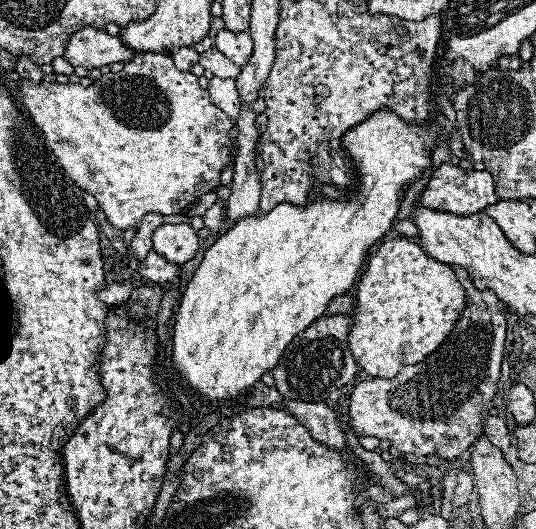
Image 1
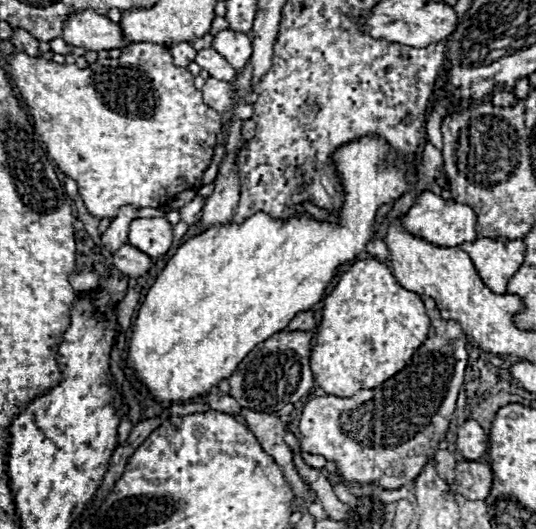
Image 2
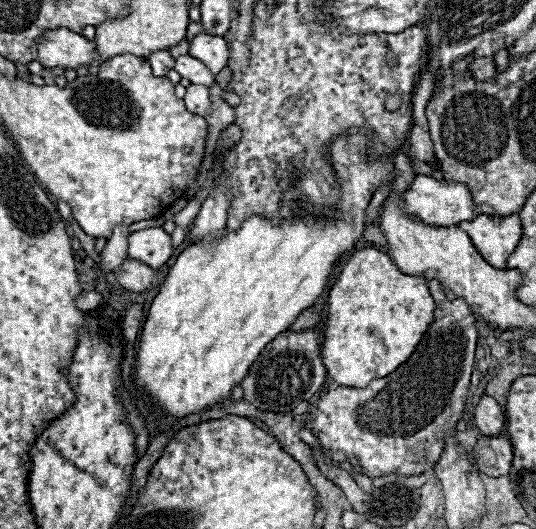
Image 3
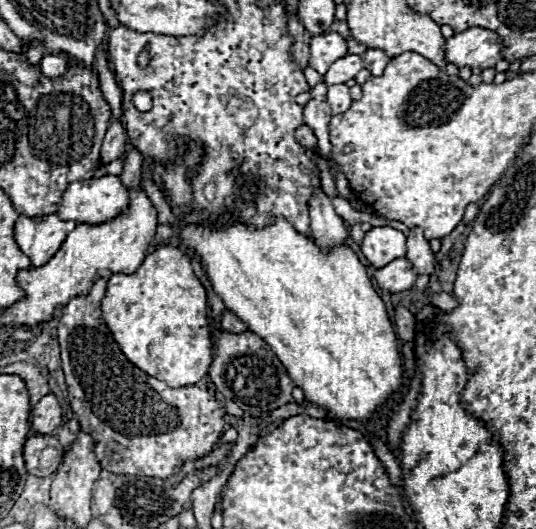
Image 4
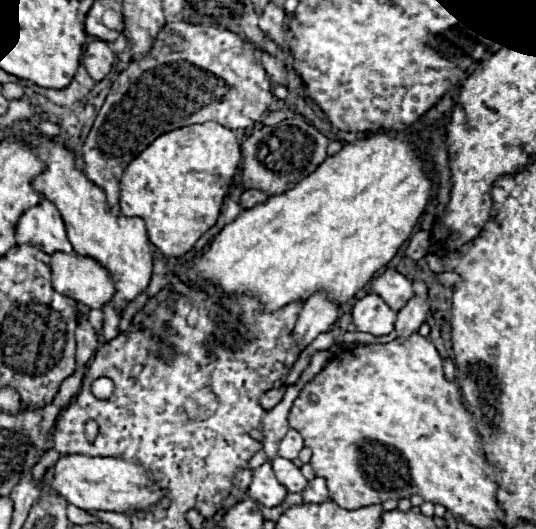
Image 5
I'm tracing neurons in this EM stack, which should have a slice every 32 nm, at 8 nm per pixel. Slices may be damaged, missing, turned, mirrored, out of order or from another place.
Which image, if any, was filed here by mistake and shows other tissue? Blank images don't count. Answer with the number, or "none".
none

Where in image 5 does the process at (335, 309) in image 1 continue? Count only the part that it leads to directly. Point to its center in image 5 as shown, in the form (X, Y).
(251, 197)

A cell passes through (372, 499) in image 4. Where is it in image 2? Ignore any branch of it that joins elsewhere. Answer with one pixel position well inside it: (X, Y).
(199, 501)

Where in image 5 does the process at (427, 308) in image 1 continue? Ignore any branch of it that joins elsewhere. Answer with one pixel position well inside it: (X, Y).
(177, 183)

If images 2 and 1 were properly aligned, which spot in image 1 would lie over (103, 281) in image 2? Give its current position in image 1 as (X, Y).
(136, 293)

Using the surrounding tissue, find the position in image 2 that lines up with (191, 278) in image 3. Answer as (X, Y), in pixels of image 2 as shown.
(190, 270)

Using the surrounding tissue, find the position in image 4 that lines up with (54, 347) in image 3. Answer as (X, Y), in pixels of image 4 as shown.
(481, 347)

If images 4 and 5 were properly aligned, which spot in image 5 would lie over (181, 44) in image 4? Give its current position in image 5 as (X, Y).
(124, 453)

